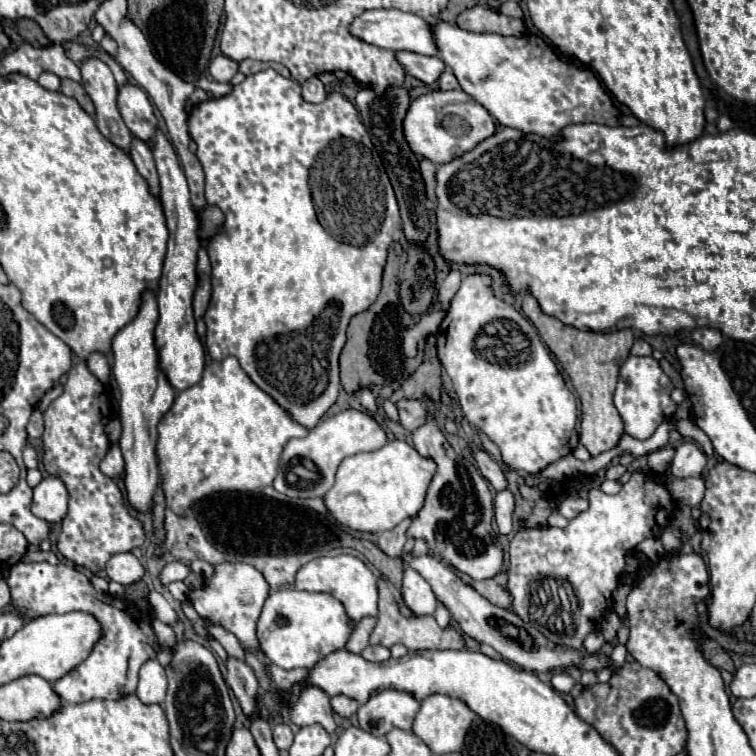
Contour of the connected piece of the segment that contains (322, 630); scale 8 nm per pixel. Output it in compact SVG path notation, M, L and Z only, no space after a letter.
M279 589L273 591L263 605L257 623L257 637L265 657L271 663L283 669L295 669L295 667L313 669L329 653L345 647L355 625L357 623L351 621L351 617L347 617L343 603L331 597L329 593Z

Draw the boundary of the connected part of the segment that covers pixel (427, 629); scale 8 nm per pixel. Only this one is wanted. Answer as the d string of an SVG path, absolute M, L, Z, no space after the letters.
M379 579L379 621L369 637L369 643L383 645L383 647L391 647L395 643L401 643L411 651L417 651L417 649L463 649L465 647L463 635L457 629L453 629L451 625L439 627L433 615L403 617L399 611L397 599L393 597L393 589L389 587L389 583L385 579Z

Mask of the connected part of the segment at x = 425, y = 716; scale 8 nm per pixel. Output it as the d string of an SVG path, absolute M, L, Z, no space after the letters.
M431 695L431 697L425 697L421 701L421 709L415 717L415 723L413 723L413 733L433 751L433 753L453 753L453 751L461 751L463 747L463 741L465 741L465 735L467 735L467 729L471 727L475 719L475 713L467 707L467 703L459 701L459 699L453 699L453 697L447 697L447 695Z

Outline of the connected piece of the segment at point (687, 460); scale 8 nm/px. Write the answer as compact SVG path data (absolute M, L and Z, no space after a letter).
M683 441L677 445L677 453L671 463L671 473L675 477L699 477L707 465L705 453L693 441Z

